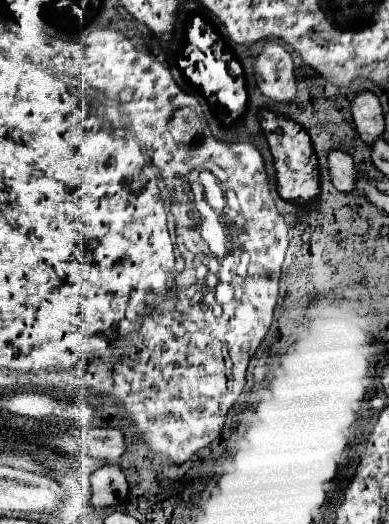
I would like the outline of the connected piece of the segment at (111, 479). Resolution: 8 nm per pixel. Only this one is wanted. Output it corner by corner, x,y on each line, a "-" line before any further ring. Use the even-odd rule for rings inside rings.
104,464
90,474
90,504
112,506
128,498
128,482
116,464

